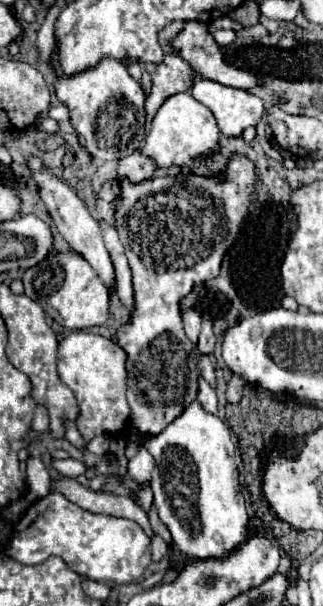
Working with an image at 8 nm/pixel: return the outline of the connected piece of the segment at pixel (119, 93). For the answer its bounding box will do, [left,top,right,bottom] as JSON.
[49,58,145,160]

